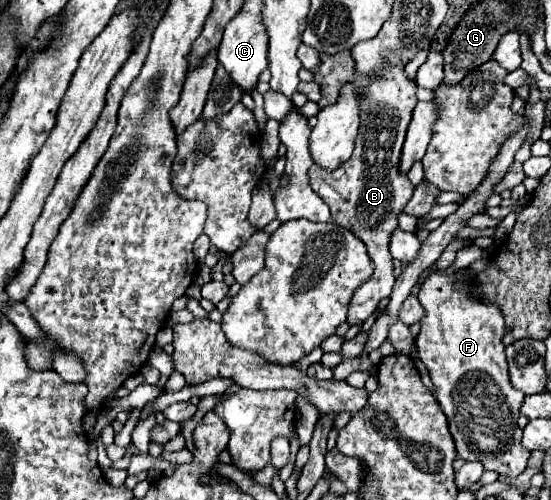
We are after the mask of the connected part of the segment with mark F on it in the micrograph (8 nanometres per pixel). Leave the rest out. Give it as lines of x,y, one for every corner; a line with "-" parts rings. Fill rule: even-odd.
433,270
423,282
417,298
425,308
425,318
421,320
421,332
415,342
417,354
419,360
427,366
429,376
435,384
435,398
449,420
449,430
453,434
457,454
463,460
479,460
487,470
495,470
511,480
525,470
529,458
529,450
521,446
521,428
517,426
519,406
525,394
517,392
509,382
505,346
501,342
505,330
501,308
493,306
491,302
481,302
481,298
475,298
473,288
477,276
475,274
459,276
459,272
461,270
453,274
443,274
441,270

